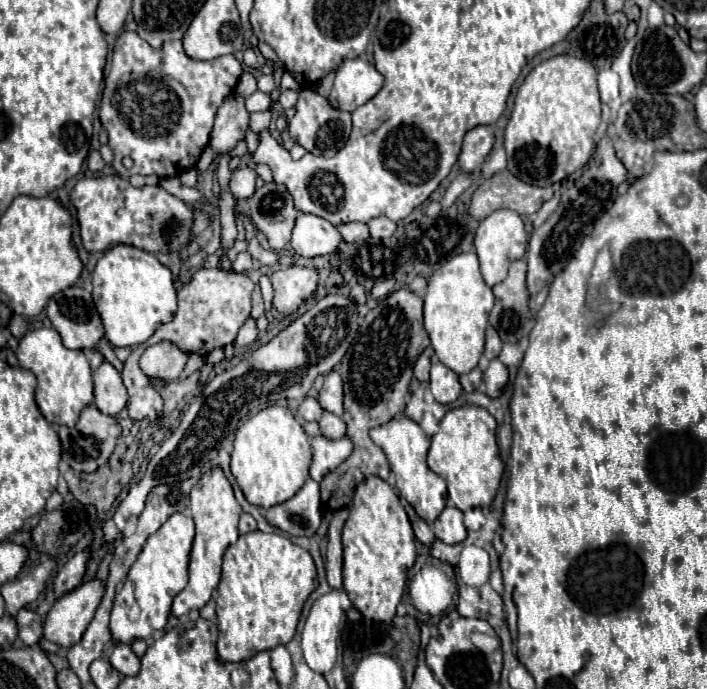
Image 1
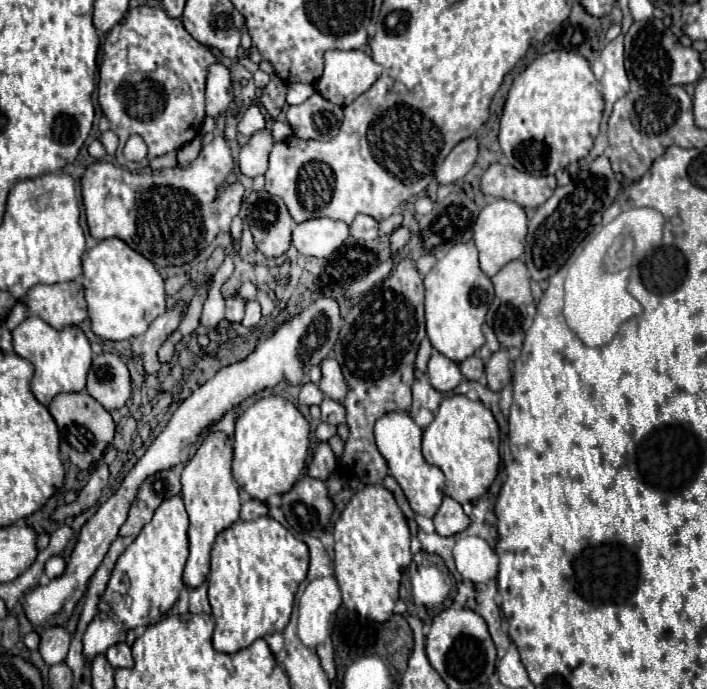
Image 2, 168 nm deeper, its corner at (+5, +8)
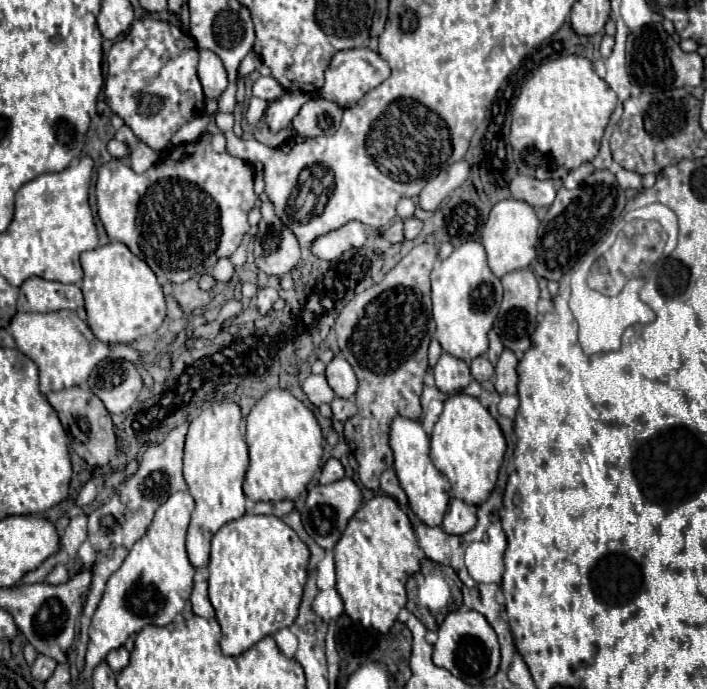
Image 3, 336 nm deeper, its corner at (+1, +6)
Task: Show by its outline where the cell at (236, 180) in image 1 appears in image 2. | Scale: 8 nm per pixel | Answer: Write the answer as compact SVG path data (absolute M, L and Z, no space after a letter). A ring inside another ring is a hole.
M267 129L257 131L239 151L239 171L247 177L257 177L267 171L267 157L273 147L273 135Z

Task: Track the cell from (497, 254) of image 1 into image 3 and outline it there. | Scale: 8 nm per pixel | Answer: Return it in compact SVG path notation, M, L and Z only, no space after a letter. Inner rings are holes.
M505 199L505 201L499 201L491 209L489 219L483 227L481 241L487 251L489 269L495 277L503 277L505 273L511 273L515 269L525 269L537 257L537 253L535 253L537 229L539 229L539 219L537 219L533 207L527 205L525 201Z

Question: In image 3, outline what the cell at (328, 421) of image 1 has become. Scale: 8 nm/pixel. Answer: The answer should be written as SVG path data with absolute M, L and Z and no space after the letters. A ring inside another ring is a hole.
M335 397L331 401L331 409L333 409L333 421L347 421L357 413L353 399L341 399L341 397Z

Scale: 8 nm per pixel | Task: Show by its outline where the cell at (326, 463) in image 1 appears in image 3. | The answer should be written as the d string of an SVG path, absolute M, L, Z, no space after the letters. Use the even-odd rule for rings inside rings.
M331 457L325 465L323 465L323 471L321 471L321 477L319 477L319 483L321 485L327 485L327 483L333 483L333 481L339 481L339 479L343 479L343 475L345 475L345 471L343 471L343 465L335 459L335 457Z

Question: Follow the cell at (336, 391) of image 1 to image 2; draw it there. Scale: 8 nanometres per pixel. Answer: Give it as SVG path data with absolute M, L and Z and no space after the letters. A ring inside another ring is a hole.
M323 359L321 371L323 371L323 377L321 377L319 389L327 397L331 397L335 401L343 401L343 397L347 393L347 383L343 379L343 373L341 373L339 363L335 359Z

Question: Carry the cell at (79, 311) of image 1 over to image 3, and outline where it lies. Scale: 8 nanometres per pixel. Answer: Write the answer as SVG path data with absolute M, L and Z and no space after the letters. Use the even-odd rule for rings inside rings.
M41 277L27 279L19 289L17 311L49 313L49 311L77 311L83 307L83 293L77 285L63 285L45 281Z

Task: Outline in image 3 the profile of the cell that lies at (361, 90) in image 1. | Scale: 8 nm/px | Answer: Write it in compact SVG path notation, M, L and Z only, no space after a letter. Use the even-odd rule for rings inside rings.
M367 47L345 49L345 51L335 53L335 57L331 59L331 63L325 71L325 85L321 87L319 95L323 99L333 101L333 103L341 105L343 109L347 109L347 107L353 107L367 91L381 85L387 77L389 77L389 65L375 51L371 51Z

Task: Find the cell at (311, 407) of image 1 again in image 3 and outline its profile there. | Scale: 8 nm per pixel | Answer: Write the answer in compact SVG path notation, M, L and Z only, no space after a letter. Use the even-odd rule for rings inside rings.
M309 375L303 383L303 391L307 395L307 399L313 403L313 405L321 405L321 403L331 403L335 399L335 393L333 389L329 387L325 375Z

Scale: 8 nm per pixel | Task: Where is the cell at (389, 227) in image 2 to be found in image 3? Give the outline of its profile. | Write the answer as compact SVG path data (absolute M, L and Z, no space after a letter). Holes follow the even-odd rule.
M409 217L403 221L403 233L405 233L405 239L415 239L421 231L423 223L417 219L417 217Z

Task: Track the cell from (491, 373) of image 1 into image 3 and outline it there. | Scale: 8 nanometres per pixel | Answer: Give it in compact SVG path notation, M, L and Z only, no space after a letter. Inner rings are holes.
M505 349L495 365L495 389L499 393L517 393L517 357L511 353L511 349Z

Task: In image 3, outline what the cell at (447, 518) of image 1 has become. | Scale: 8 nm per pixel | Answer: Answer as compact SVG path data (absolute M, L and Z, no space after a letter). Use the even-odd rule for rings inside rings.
M451 499L449 501L449 509L445 513L445 519L443 519L443 531L445 533L453 533L453 535L461 535L461 533L467 533L469 529L473 529L477 523L477 517L475 513L459 499Z

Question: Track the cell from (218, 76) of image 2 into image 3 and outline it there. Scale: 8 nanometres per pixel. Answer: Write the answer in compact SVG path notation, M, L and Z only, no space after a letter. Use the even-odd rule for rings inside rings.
M205 49L199 51L199 79L207 99L219 99L227 89L227 71L221 59Z

